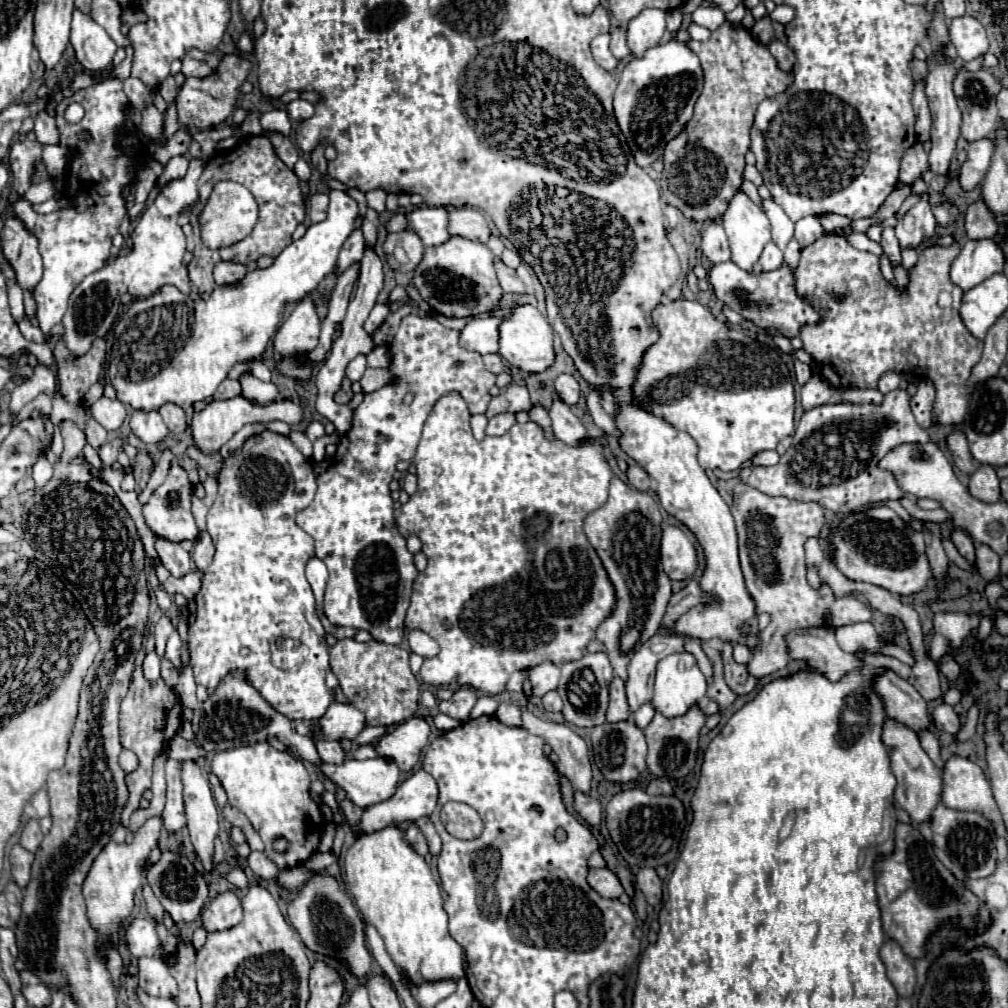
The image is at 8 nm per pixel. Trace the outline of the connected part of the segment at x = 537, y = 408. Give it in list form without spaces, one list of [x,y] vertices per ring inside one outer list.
[[[534,405],[534,409],[530,409],[528,415],[530,415],[532,421],[536,421],[538,425],[544,427],[544,431],[546,431],[548,437],[554,437],[554,433],[552,433],[552,423],[550,423],[550,417],[548,417],[548,411],[546,411],[542,405]]]

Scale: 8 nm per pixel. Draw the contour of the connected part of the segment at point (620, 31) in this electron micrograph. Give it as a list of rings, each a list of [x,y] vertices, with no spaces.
[[[618,27],[618,29],[612,29],[612,41],[610,41],[610,51],[614,57],[618,57],[620,61],[622,59],[628,59],[630,57],[630,51],[628,51],[628,45],[626,45],[626,31],[624,27]]]

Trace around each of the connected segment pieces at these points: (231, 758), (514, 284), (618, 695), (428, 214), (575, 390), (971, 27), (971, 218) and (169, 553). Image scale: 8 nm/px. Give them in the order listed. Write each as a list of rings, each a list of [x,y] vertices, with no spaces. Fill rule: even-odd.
[[[256,743],[222,751],[212,759],[212,771],[228,793],[228,803],[240,809],[266,843],[266,855],[280,867],[294,867],[316,853],[320,835],[326,827],[320,807],[310,797],[310,775],[290,753],[276,751],[268,743]],[[282,837],[290,843],[288,851],[274,851],[274,841]]]
[[[500,259],[494,263],[494,267],[496,267],[496,273],[498,273],[498,281],[500,281],[500,285],[502,285],[502,289],[506,293],[526,293],[526,287],[518,279],[518,275],[516,275],[514,269],[506,267]]]
[[[616,677],[610,683],[610,707],[608,707],[606,719],[610,723],[630,719],[630,707],[626,705],[626,687],[624,687],[624,681],[620,677]]]
[[[416,207],[408,215],[408,229],[414,231],[424,245],[442,245],[448,233],[448,211],[444,207]]]
[[[558,375],[556,381],[552,383],[552,389],[560,395],[560,399],[568,405],[578,403],[580,399],[580,383],[576,381],[574,375]]]
[[[964,15],[950,23],[950,41],[962,61],[972,61],[988,51],[988,39],[982,23],[976,17]]]
[[[982,199],[968,205],[964,227],[968,239],[984,239],[984,237],[994,237],[998,233],[998,221]]]
[[[154,535],[154,547],[160,557],[160,563],[174,575],[174,577],[184,577],[186,573],[192,571],[192,559],[190,553],[180,547],[180,543],[166,541],[164,537]]]

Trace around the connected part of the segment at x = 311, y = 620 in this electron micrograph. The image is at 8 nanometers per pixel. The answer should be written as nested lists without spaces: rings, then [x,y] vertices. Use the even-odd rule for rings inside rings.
[[[264,431],[260,435],[254,435],[250,437],[244,447],[236,453],[232,453],[232,457],[228,457],[224,461],[224,467],[222,471],[218,473],[218,495],[216,495],[216,501],[214,505],[210,507],[208,511],[208,533],[212,535],[212,541],[214,541],[214,547],[216,547],[216,553],[214,553],[214,561],[212,565],[204,571],[204,577],[202,577],[202,586],[200,591],[195,597],[196,603],[196,621],[190,625],[188,629],[188,637],[190,637],[190,661],[192,661],[192,667],[194,667],[194,677],[196,677],[196,683],[198,685],[204,685],[208,693],[216,691],[218,683],[230,673],[230,671],[242,671],[246,673],[246,681],[250,685],[254,685],[254,689],[258,689],[258,693],[262,693],[262,697],[266,697],[266,701],[270,701],[270,705],[274,705],[274,709],[278,709],[278,713],[290,717],[292,721],[298,721],[298,719],[304,719],[304,721],[314,721],[316,717],[320,717],[326,707],[332,703],[330,699],[330,691],[324,683],[324,677],[326,677],[326,671],[330,669],[328,665],[328,645],[326,645],[326,631],[321,623],[320,618],[316,613],[316,601],[311,589],[310,584],[306,581],[306,575],[304,575],[304,567],[308,563],[308,559],[314,555],[314,539],[296,525],[296,515],[298,511],[302,511],[306,505],[312,503],[314,499],[314,493],[316,493],[316,475],[312,471],[312,465],[306,465],[308,459],[296,449],[296,445],[292,445],[292,441],[284,435],[276,435],[276,433],[270,433],[270,431]],[[278,637],[290,637],[290,639],[298,639],[304,647],[308,647],[308,653],[302,661],[302,665],[296,669],[296,671],[282,671],[278,667],[272,665],[272,659],[270,659],[270,643],[274,643],[274,639]]]

